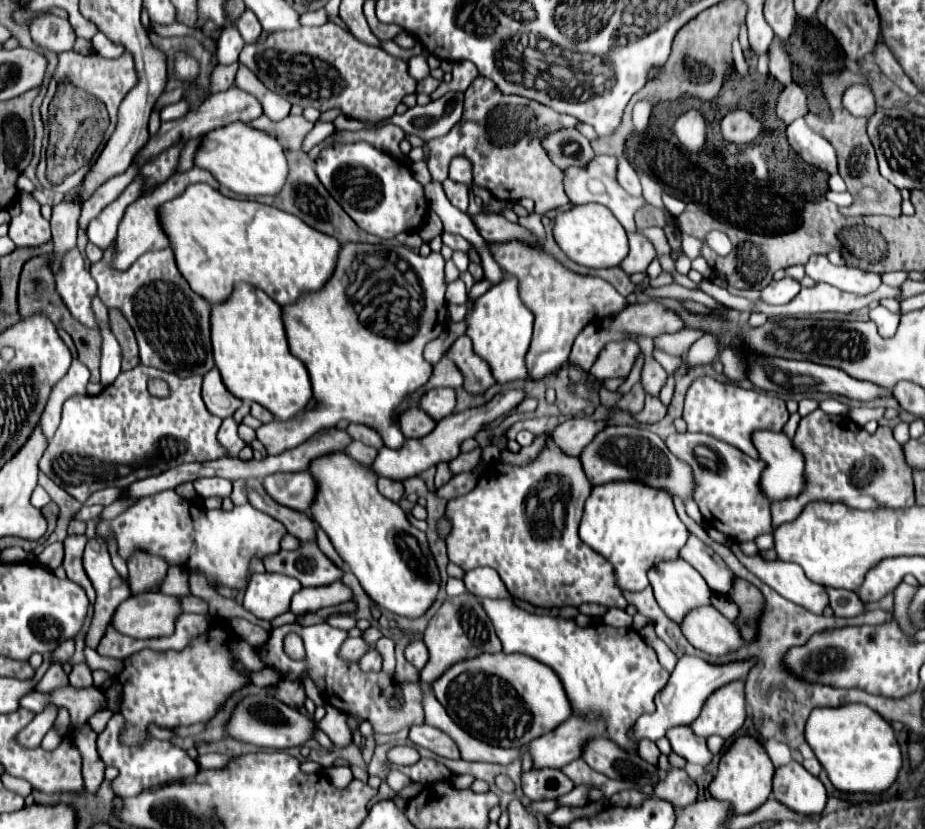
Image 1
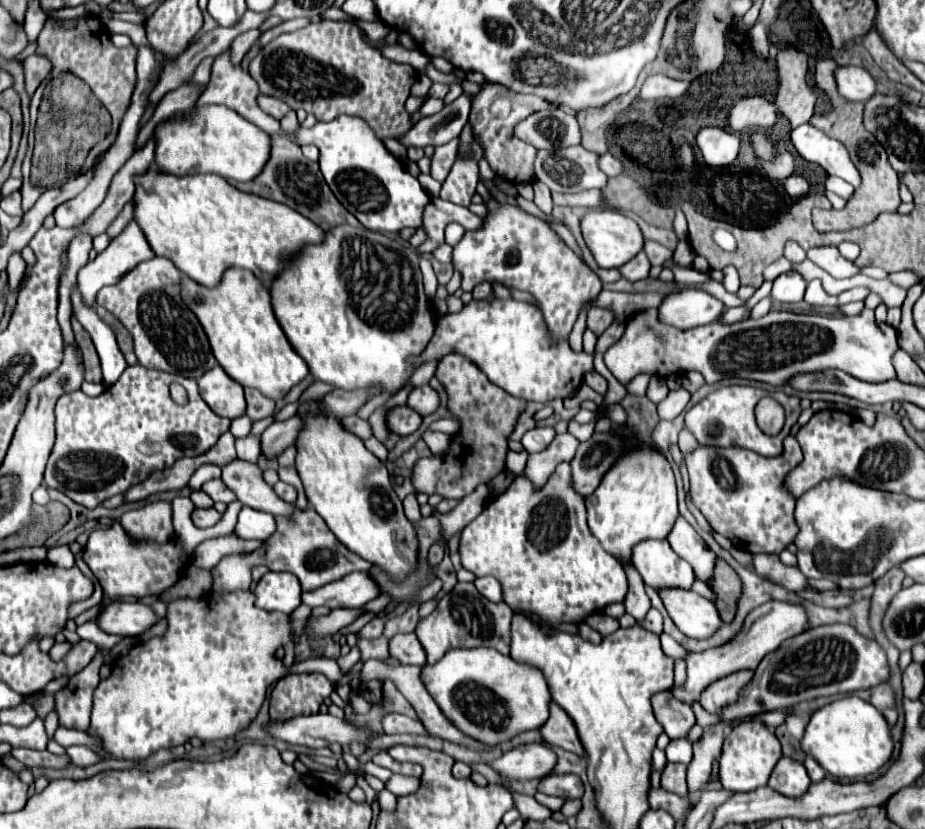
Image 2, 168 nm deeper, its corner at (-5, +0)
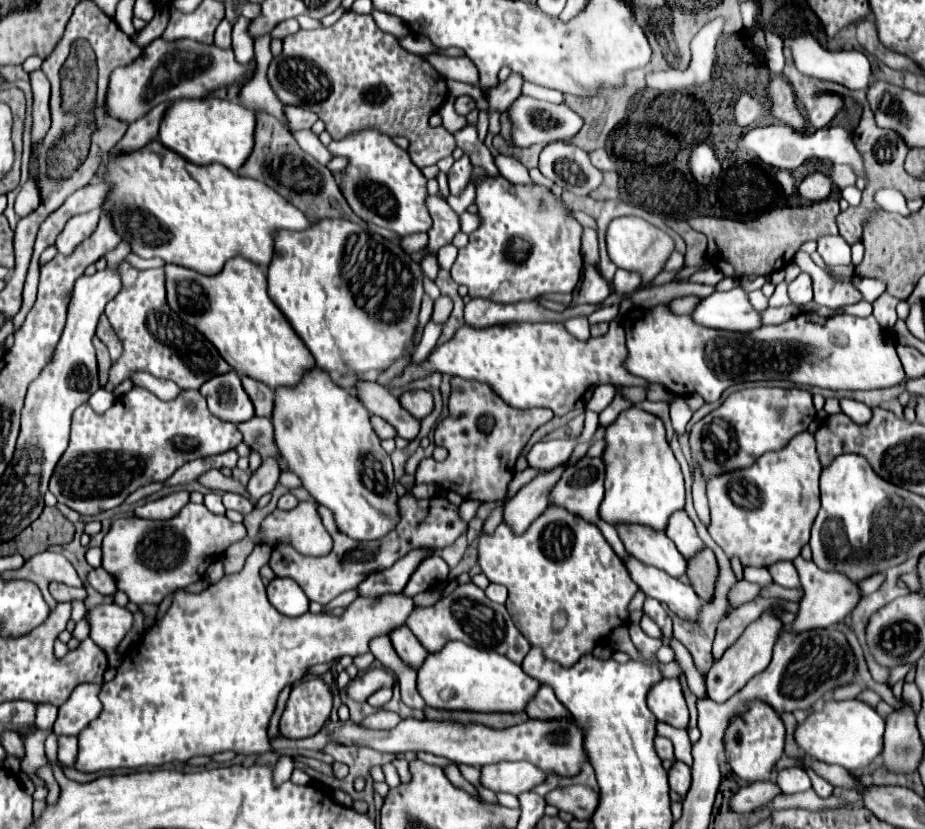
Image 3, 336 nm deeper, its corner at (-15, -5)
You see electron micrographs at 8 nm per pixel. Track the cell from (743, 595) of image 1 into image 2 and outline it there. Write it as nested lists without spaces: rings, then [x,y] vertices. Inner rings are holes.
[[[717,559],[715,575],[707,585],[717,593],[715,605],[719,609],[721,619],[725,623],[731,623],[735,619],[737,603],[739,603],[739,597],[741,597],[741,591],[743,591],[739,575],[723,559]]]

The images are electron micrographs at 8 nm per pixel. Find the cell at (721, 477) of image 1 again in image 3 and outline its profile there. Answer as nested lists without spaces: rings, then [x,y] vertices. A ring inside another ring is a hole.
[[[801,432],[777,452],[763,454],[753,466],[715,476],[707,482],[707,498],[711,508],[711,538],[723,548],[727,558],[739,558],[743,566],[769,568],[779,560],[793,560],[799,550],[809,542],[813,520],[819,512],[819,474],[821,464],[815,452],[813,434]]]

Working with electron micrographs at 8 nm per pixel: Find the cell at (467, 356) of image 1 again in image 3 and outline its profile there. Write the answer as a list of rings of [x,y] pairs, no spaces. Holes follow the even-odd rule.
[[[453,378],[449,394],[449,416],[435,428],[435,444],[447,448],[447,458],[435,462],[427,458],[417,468],[417,484],[433,482],[445,490],[453,490],[463,498],[477,498],[483,502],[501,500],[513,478],[515,460],[529,442],[531,434],[553,418],[551,410],[543,408],[511,408],[487,384]]]

